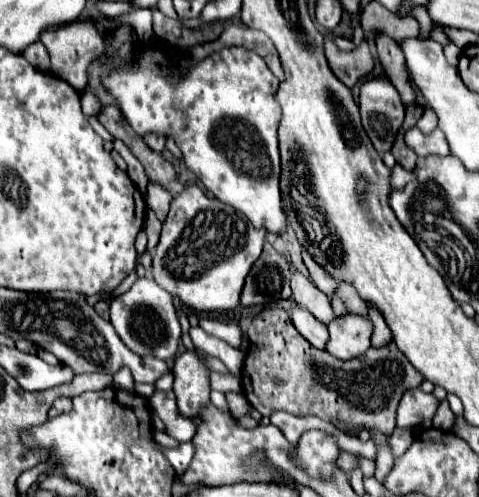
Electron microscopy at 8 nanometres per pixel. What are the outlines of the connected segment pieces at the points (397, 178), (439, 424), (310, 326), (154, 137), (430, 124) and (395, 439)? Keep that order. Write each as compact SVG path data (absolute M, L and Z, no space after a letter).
M394 164L392 176L390 176L390 190L402 190L408 182L414 182L414 180L416 180L414 170L406 170L400 164Z
M442 400L438 404L438 412L434 414L434 428L438 428L438 430L450 430L452 422L454 422L454 414L452 414L452 410L448 406L448 400Z
M296 306L292 312L292 322L296 326L296 330L318 350L326 350L326 342L328 342L328 328L316 320L306 308Z
M154 132L154 134L146 134L146 136L144 136L144 142L146 142L154 152L162 152L162 150L164 150L164 144L166 144L166 138Z
M424 110L424 114L422 114L422 118L418 120L418 124L416 124L420 130L424 130L424 134L430 134L430 132L434 132L436 130L436 114L432 112L432 110Z
M396 426L394 432L390 434L390 446L392 446L394 456L398 458L398 456L412 444L412 440L414 440L414 436L412 436L412 430L410 430L410 428L400 428L400 426Z

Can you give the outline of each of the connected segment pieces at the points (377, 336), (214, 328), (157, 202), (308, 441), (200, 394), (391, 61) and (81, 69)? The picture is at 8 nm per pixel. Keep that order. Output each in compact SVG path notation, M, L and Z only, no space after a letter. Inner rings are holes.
M368 314L372 316L372 322L374 322L374 334L372 334L372 346L386 346L392 342L392 334L384 322L384 318L380 318L380 314Z
M202 316L200 318L200 326L210 336L228 342L232 348L240 348L242 332L240 332L240 326L236 322L222 322L222 320L214 320L214 318L204 318Z
M150 182L146 196L148 196L148 206L154 210L154 214L158 216L158 220L164 222L166 220L166 214L170 210L170 200L172 200L170 192L166 188L160 188L158 184Z
M306 430L292 450L292 462L310 478L326 480L334 476L340 452L342 448L332 434L324 430Z
M184 352L176 358L172 372L178 412L184 418L198 420L200 410L210 402L210 370L198 360L194 352Z
M376 34L376 48L378 48L378 60L384 68L384 74L398 90L402 104L404 106L416 104L416 92L410 84L410 78L408 78L408 72L404 66L404 56L400 54L398 42L386 34Z
M92 18L76 20L76 22L64 24L64 26L54 28L54 30L46 30L40 36L40 40L42 40L42 44L46 42L46 50L48 50L50 60L52 60L52 72L58 74L60 78L64 78L76 90L82 90L88 86L88 66L92 64L92 60L102 56L106 50L104 32L98 30L98 26Z

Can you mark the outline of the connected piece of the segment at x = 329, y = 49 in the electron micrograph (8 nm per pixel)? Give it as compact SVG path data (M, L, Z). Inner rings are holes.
M324 40L324 54L330 64L330 70L336 74L336 78L352 88L366 72L374 68L374 58L366 44L352 52L344 52L334 46L332 40Z

